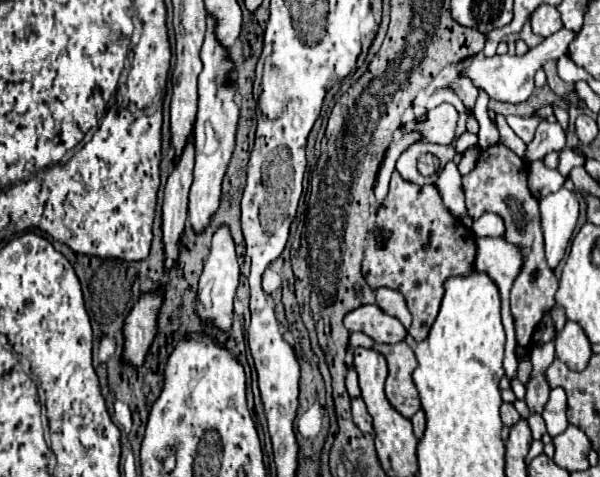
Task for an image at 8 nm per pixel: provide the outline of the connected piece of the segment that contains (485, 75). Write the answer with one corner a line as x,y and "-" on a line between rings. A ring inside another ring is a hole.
560,29
554,35
546,37
540,45
528,49
526,55
518,57
518,55
492,55
486,57
482,53
470,57
470,65
464,67
460,71
462,77
468,77
474,87
484,89
488,93
488,97
498,99
498,101
508,101
508,103
518,103
518,101
526,101
534,89
534,75
538,69
542,69
546,65
546,61
556,61
558,57
566,55
568,51
568,43
574,39
574,31
572,29

